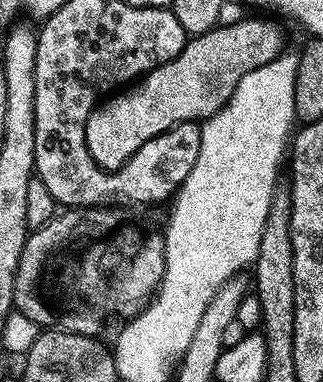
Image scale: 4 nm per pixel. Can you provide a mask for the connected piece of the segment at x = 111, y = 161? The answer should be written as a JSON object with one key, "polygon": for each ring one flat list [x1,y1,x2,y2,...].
{"polygon":[[243,18,231,24,222,23,203,35,190,37,184,50,175,59,160,64,140,77,127,89,98,103,85,123,85,141,92,160,102,171,120,171,128,165,128,160,148,141,164,135,189,120,203,122,215,115,230,100,235,86,259,66,277,60,284,53,285,30,281,23,271,18]]}

